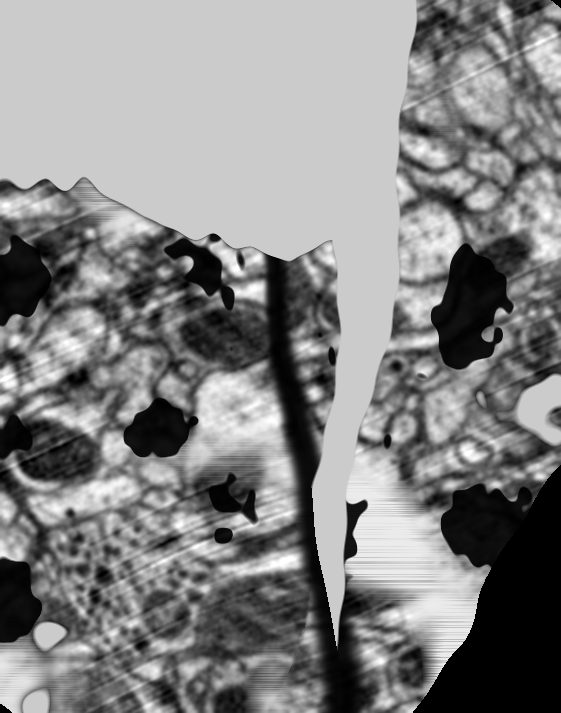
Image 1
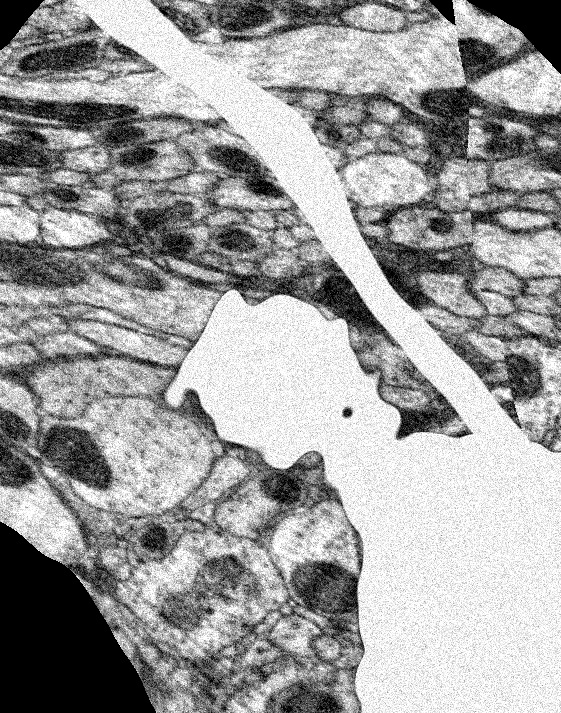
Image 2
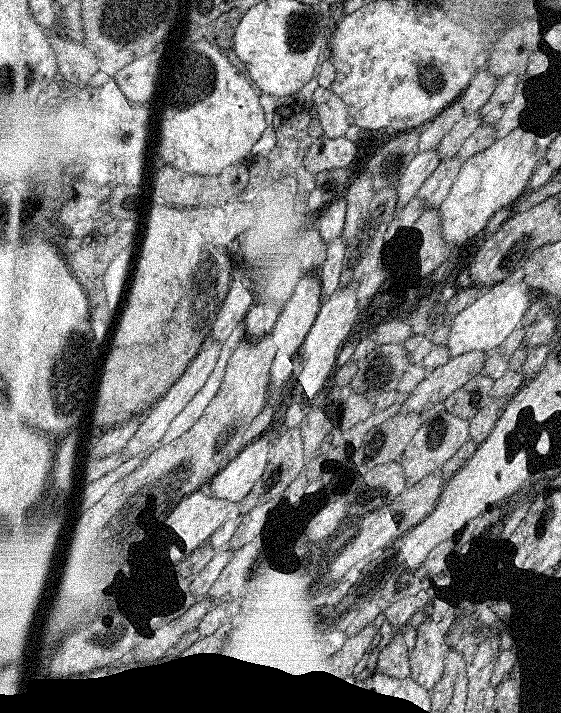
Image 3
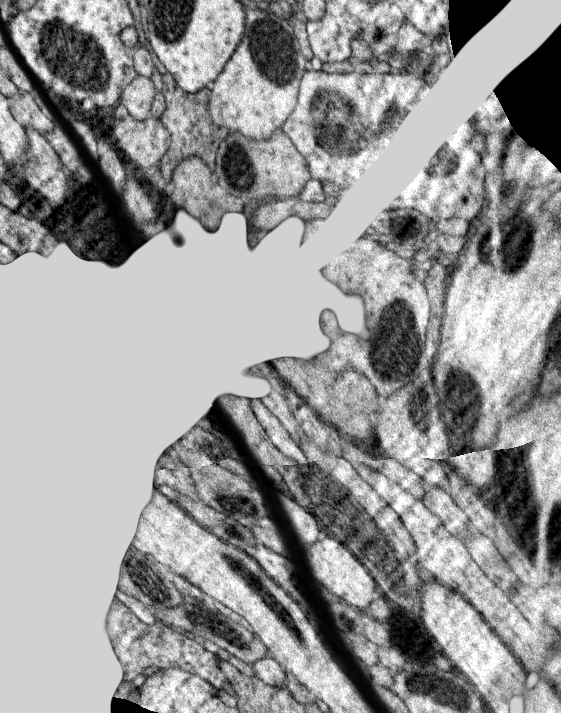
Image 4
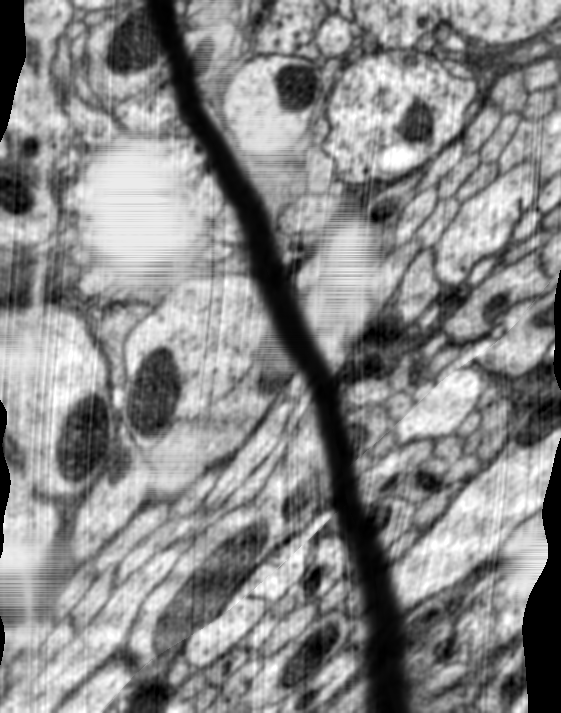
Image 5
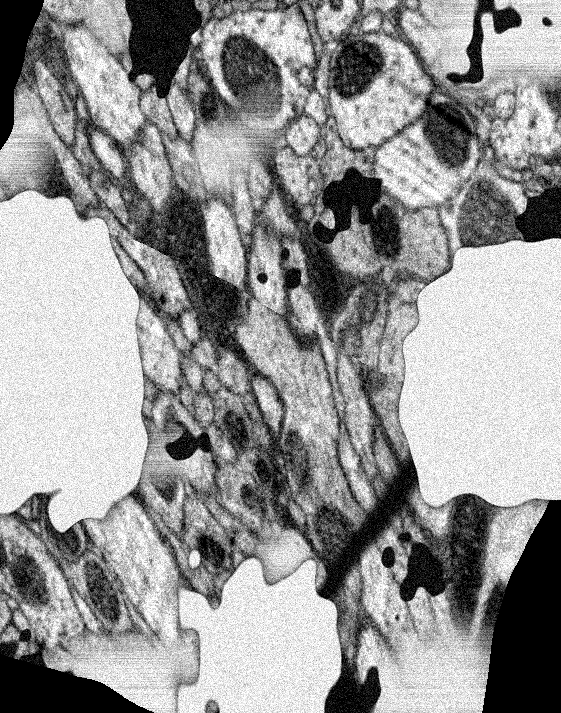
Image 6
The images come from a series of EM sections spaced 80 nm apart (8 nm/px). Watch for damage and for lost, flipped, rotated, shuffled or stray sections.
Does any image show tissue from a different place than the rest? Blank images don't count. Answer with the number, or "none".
1

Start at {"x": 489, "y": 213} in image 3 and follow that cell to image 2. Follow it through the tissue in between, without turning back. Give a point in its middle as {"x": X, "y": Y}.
{"x": 549, "y": 251}

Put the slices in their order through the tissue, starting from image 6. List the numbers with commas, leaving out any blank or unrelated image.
6, 4, 2, 5, 3

